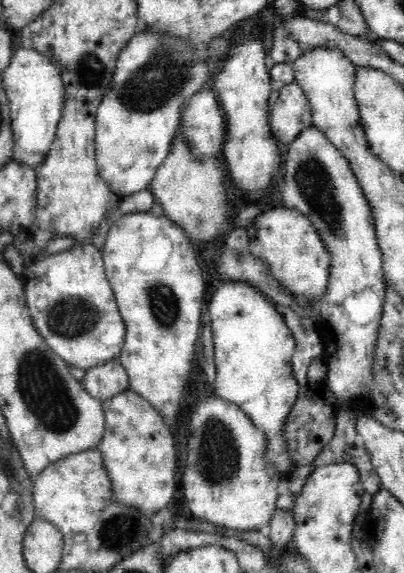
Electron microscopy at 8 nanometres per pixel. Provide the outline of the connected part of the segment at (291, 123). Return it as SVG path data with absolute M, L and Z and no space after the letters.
M296 81L284 84L270 111L272 134L289 145L304 129L312 126L312 117L304 89Z

